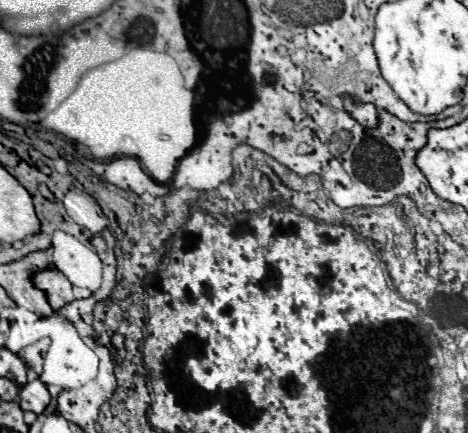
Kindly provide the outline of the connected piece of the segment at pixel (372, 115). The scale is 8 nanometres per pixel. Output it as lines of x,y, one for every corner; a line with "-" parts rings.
344,94
344,96
340,96
340,98
342,98
342,104
344,104
344,110
346,110
354,120
358,120
362,126
374,128
374,126
378,124
378,112
376,112
376,106
374,106
374,104
358,102
358,100
352,98
350,94

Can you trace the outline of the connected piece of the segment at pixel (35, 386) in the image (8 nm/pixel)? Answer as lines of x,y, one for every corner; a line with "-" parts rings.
40,380
28,382
20,388
18,404
20,404
22,410
32,410
32,412
40,414
40,412
44,412
48,402
50,402
50,392

